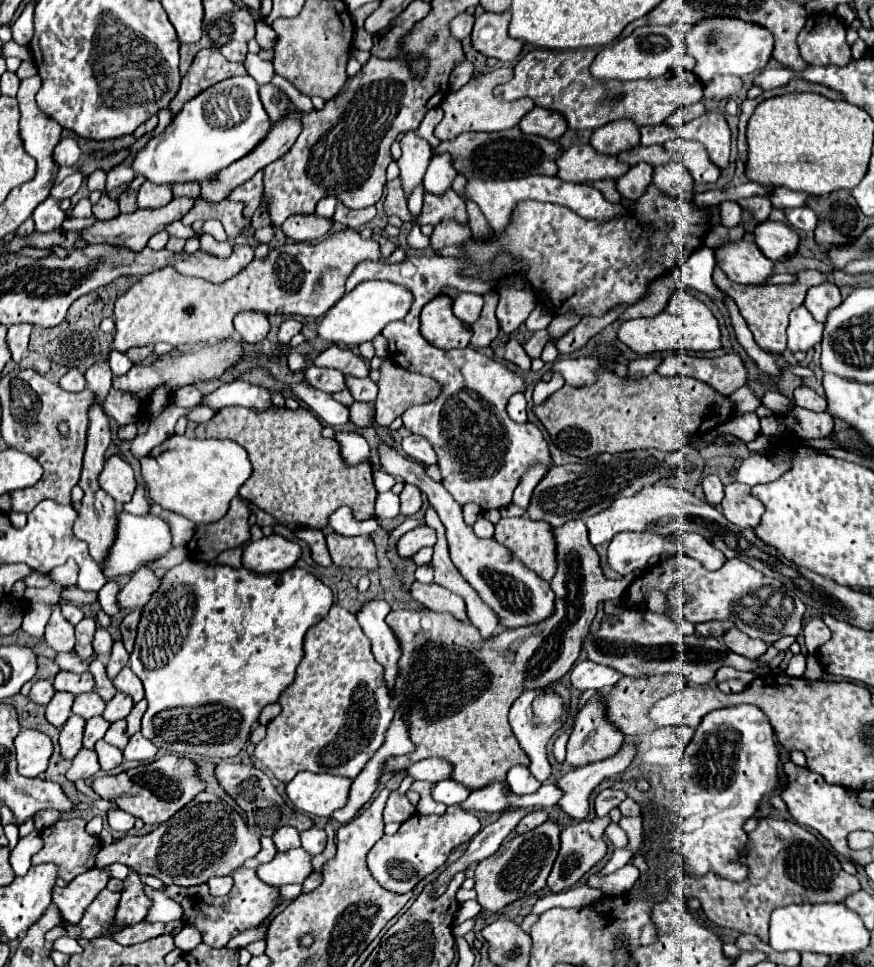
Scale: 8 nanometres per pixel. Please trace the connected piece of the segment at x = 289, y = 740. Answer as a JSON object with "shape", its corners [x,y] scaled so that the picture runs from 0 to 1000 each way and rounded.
{"shape":[[[382,626],[378,634],[350,655],[350,677],[341,690],[341,698],[334,708],[330,708],[318,727],[323,731],[320,739],[307,748],[304,762],[293,770],[291,783],[314,799],[318,808],[334,808],[341,797],[357,799],[380,799],[405,806],[426,781],[437,772],[439,758],[451,744],[451,733],[446,731],[449,723],[442,717],[442,702],[437,688],[428,684],[423,671],[423,661],[412,650],[407,636]]]}

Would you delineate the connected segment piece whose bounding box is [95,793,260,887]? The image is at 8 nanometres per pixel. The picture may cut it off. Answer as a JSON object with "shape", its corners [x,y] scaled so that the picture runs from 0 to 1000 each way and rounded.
{"shape":[[[227,820],[227,824],[222,824],[222,828],[213,832],[213,837],[199,841],[199,845],[181,853],[178,859],[162,866],[142,866],[117,875],[110,884],[109,897],[142,892],[160,905],[169,903],[181,907],[190,915],[199,913],[208,917],[220,917],[236,913],[240,907],[247,905],[263,905],[284,888],[293,886],[295,880],[295,863],[291,863],[281,855],[270,837],[265,837],[261,830],[243,820]]]}

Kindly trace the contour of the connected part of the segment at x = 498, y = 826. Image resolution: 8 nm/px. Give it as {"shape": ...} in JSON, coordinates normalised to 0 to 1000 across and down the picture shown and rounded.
{"shape":[[[609,837],[577,839],[577,841],[570,845],[570,849],[556,853],[542,868],[538,868],[538,874],[535,874],[533,882],[531,882],[522,892],[517,892],[513,899],[508,899],[508,901],[501,905],[501,909],[499,909],[499,913],[497,913],[497,926],[503,926],[503,923],[510,921],[510,915],[513,915],[515,907],[517,907],[522,901],[529,901],[529,899],[533,899],[538,892],[542,892],[542,890],[547,892],[547,890],[551,890],[551,888],[565,884],[565,882],[570,880],[572,872],[574,872],[574,870],[581,866],[581,861],[588,857],[588,853],[590,853],[602,841],[606,841],[606,839],[609,839]]]}

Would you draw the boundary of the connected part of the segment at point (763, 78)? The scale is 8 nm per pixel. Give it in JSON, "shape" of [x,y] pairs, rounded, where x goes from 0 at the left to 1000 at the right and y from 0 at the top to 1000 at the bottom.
{"shape":[[[874,71],[865,78],[863,88],[872,92],[886,92],[902,86],[904,82],[906,82],[906,75],[902,71]]]}

